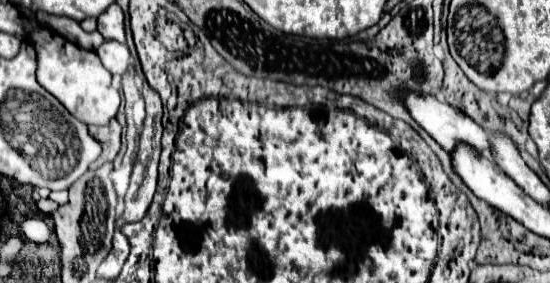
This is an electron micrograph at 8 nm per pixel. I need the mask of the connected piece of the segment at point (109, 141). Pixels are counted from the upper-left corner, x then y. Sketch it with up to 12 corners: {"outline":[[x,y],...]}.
{"outline":[[120,124],[88,126],[90,136],[102,144],[100,158],[90,166],[112,162],[120,150]]}

